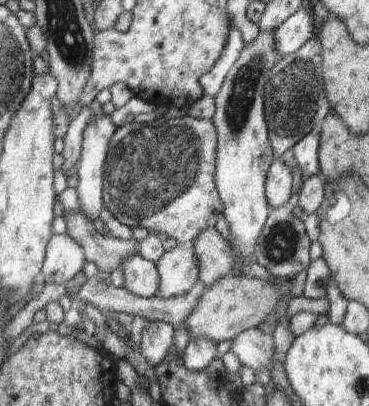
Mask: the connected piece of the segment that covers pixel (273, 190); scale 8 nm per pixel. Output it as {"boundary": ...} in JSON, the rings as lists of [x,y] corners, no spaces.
{"boundary":[[[275,156],[265,181],[265,197],[271,209],[289,206],[288,201],[293,193],[291,190],[292,181],[291,170],[285,165],[285,161]]]}

